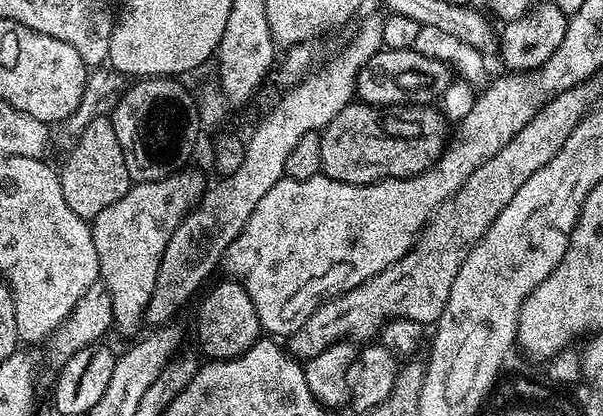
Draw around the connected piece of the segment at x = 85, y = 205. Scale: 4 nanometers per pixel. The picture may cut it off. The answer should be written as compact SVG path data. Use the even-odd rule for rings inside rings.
M93 115L88 120L90 121L86 123L77 146L66 155L65 162L59 165L59 176L67 207L71 207L75 215L92 219L105 207L111 206L111 203L123 199L123 195L127 195L131 187L131 182L110 118L105 115Z

